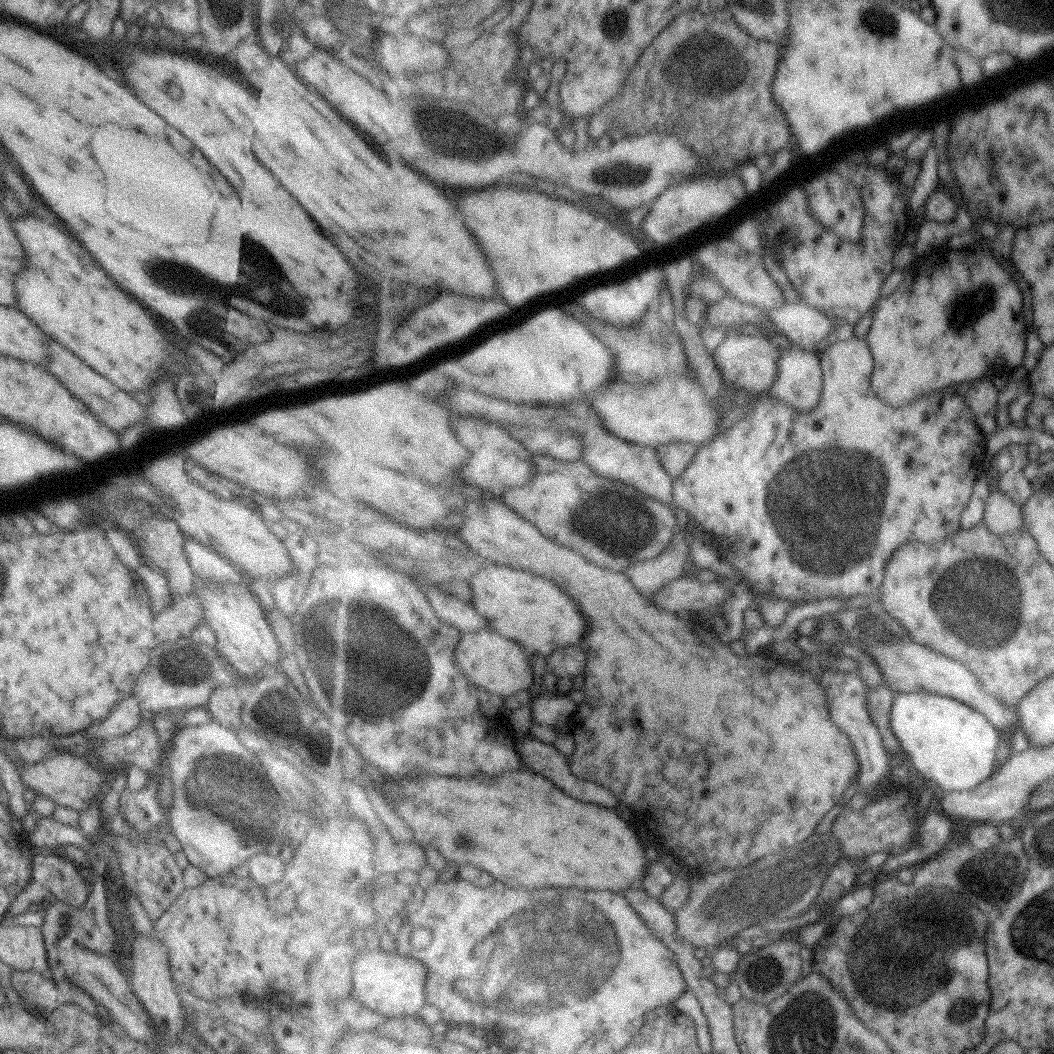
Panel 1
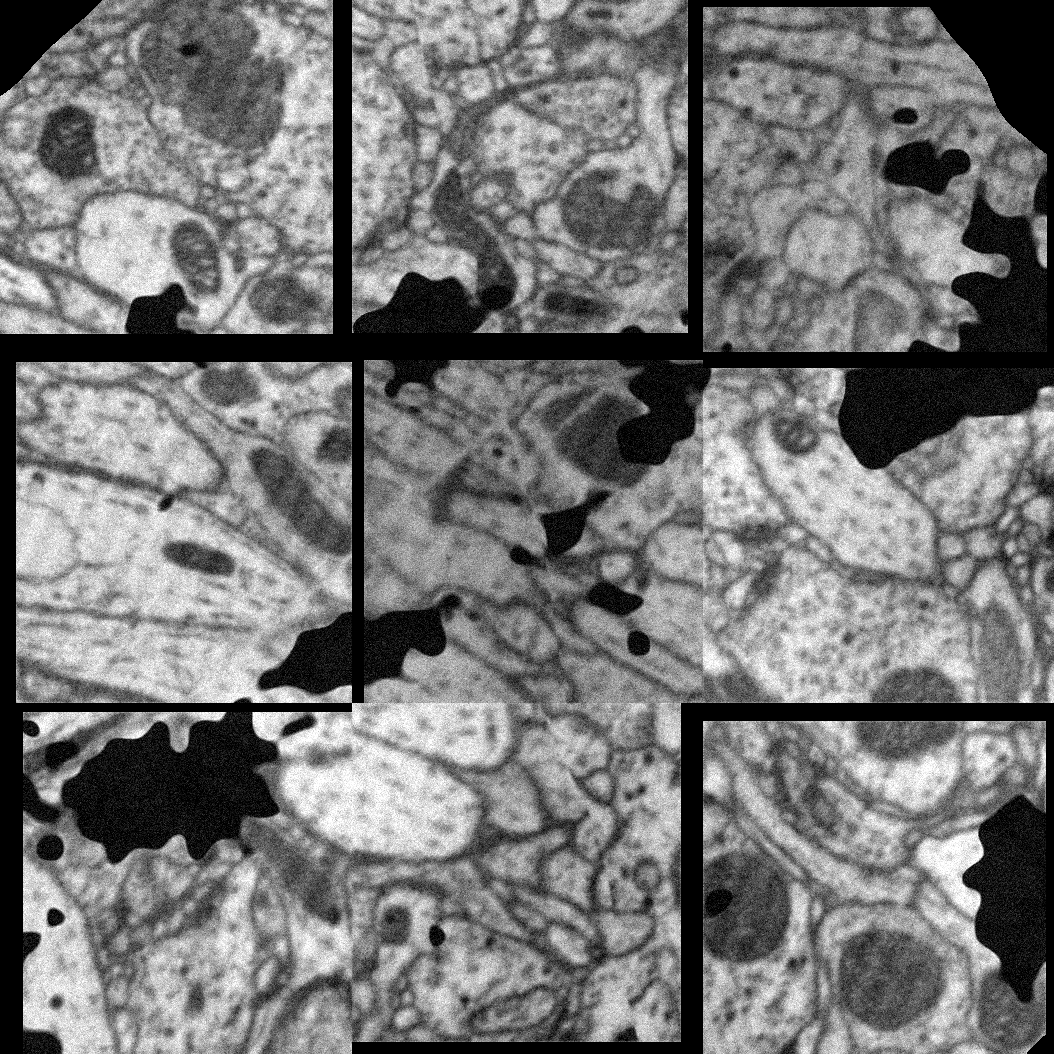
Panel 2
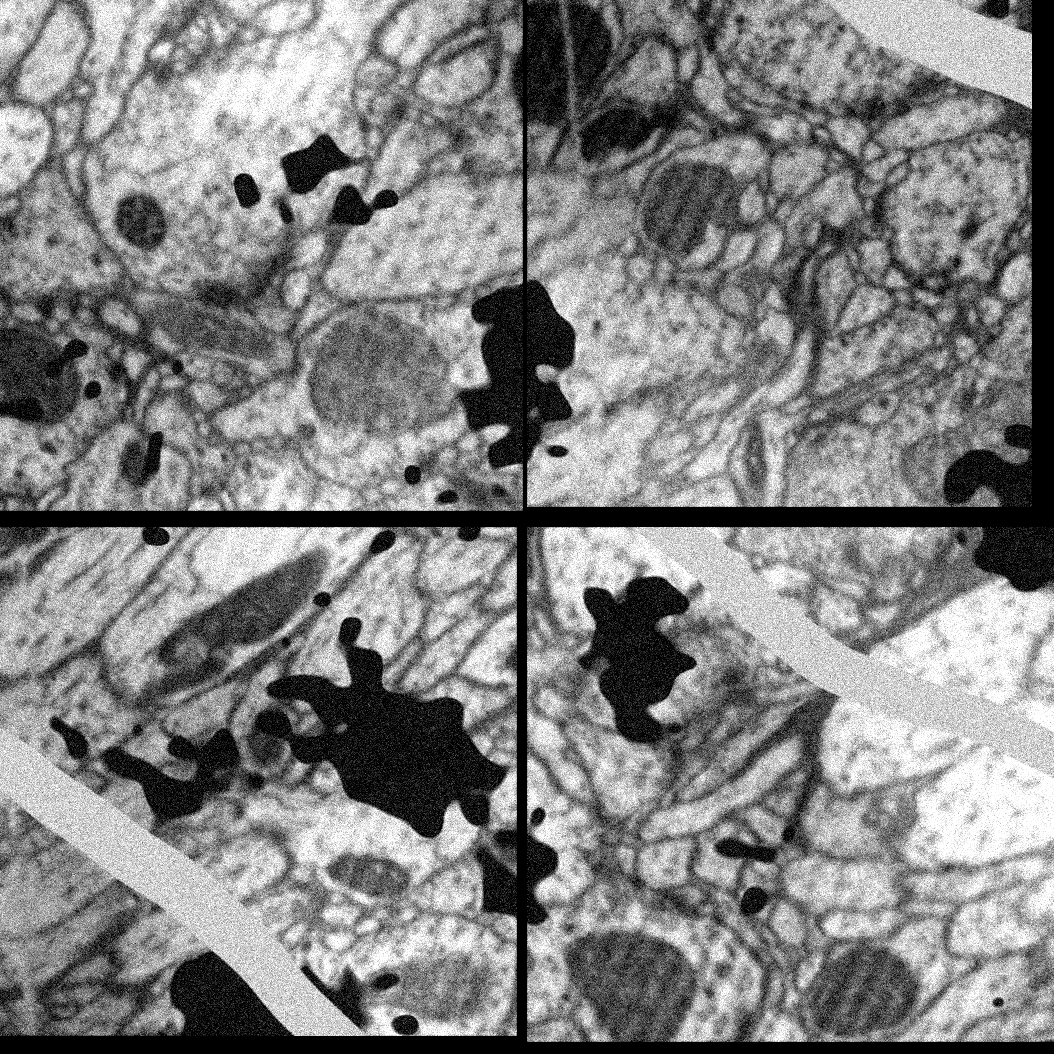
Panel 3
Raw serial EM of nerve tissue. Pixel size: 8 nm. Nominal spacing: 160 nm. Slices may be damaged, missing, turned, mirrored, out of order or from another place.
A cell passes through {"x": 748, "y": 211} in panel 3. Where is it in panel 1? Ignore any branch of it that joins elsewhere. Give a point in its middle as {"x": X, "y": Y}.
{"x": 145, "y": 752}

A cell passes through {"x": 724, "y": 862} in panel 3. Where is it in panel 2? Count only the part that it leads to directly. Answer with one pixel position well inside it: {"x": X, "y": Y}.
{"x": 566, "y": 874}

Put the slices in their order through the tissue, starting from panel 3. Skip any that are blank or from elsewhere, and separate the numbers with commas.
3, 1, 2

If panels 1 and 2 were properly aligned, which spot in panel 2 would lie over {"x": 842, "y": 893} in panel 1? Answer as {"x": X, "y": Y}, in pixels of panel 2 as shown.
{"x": 1041, "y": 690}

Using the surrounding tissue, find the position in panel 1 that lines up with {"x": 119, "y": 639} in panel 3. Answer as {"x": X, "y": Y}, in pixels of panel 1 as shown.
{"x": 299, "y": 238}

